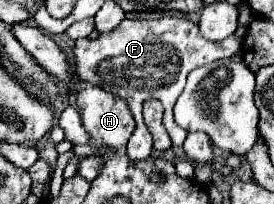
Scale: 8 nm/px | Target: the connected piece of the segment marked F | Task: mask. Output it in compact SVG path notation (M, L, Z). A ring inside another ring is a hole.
M158 18L158 20L124 20L114 34L100 34L98 40L76 40L76 78L94 82L104 90L110 90L124 98L134 114L136 130L127 144L127 155L132 160L144 160L153 150L153 138L146 130L142 118L142 104L156 98L164 104L166 114L172 112L178 96L184 90L186 76L202 64L210 64L222 58L242 54L242 40L230 36L224 42L206 42L198 30L198 24L186 18Z

